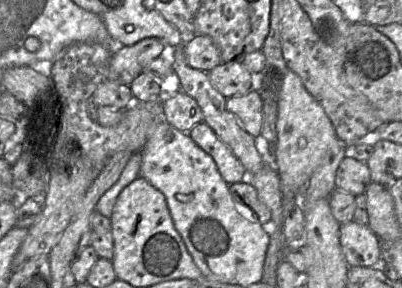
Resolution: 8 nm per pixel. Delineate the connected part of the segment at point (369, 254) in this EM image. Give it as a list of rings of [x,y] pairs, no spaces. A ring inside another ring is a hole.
[[[354,220],[341,224],[340,246],[349,267],[373,267],[381,257],[379,238]]]

